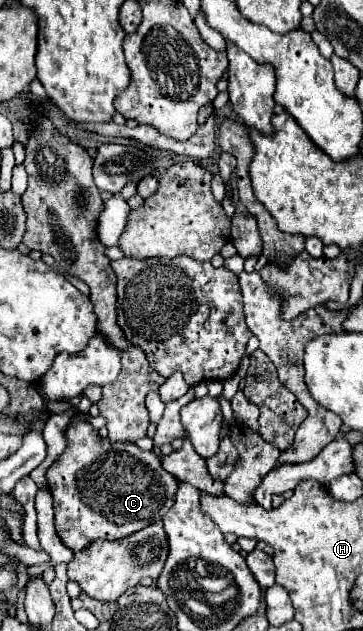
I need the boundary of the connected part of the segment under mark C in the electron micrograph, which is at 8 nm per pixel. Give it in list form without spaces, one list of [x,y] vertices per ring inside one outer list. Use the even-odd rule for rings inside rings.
[[[71,420],[65,428],[67,446],[47,468],[45,478],[53,496],[55,530],[73,552],[95,540],[121,540],[161,520],[175,502],[179,482],[163,472],[155,452],[145,452],[129,442],[101,438],[89,420]]]

